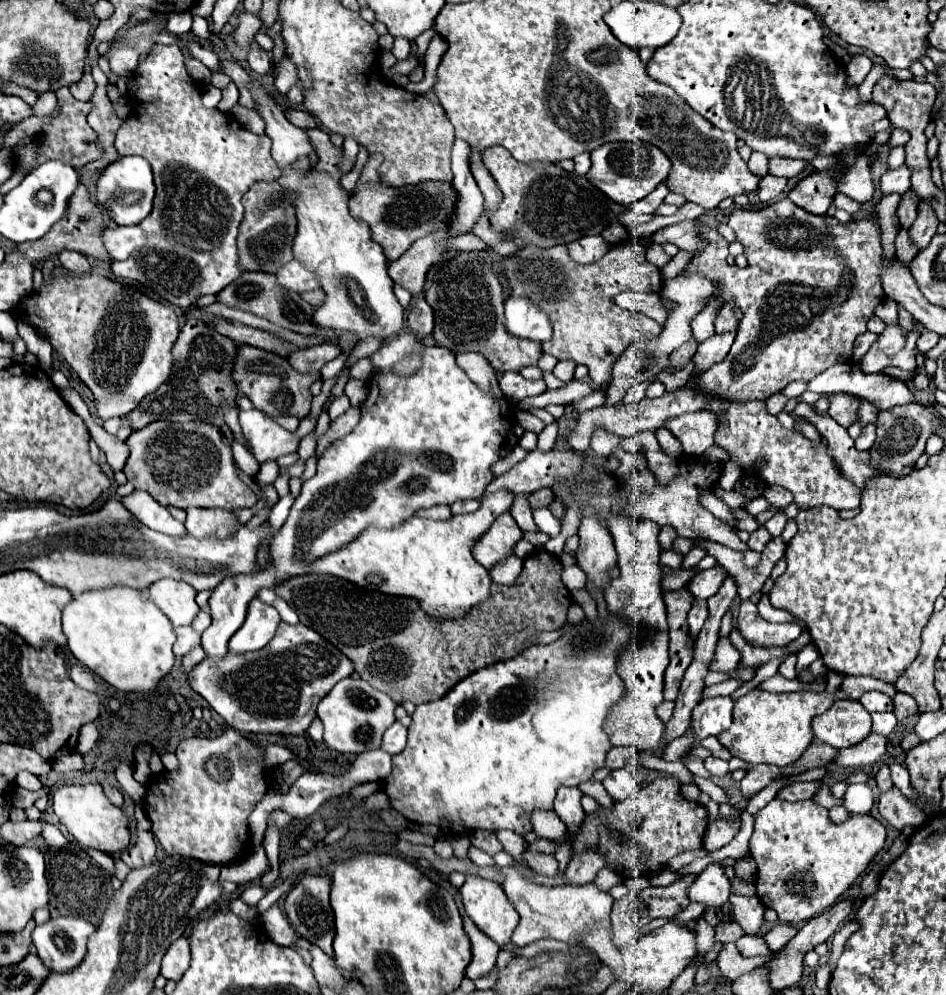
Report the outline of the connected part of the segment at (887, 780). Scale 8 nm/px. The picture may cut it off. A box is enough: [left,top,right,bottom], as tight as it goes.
[876,764,894,792]

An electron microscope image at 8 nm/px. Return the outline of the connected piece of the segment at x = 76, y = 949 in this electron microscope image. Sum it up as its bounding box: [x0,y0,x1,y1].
[34,916,96,972]

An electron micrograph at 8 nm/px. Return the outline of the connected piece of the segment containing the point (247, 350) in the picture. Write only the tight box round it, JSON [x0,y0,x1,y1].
[232,344,320,420]

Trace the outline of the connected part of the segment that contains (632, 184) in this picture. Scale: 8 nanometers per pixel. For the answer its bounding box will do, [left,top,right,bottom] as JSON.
[586,142,670,206]

